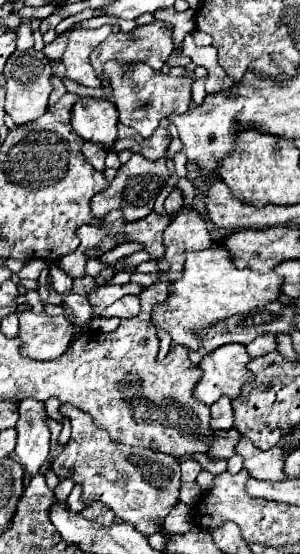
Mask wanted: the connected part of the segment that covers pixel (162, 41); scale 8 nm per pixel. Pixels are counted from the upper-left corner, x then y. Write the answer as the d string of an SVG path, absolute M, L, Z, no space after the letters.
M153 21L149 25L143 27L135 27L133 29L135 37L139 39L127 39L129 35L119 31L119 33L111 33L109 39L105 39L105 43L101 43L95 51L90 55L90 62L97 74L102 73L104 64L109 60L117 60L122 65L135 65L135 63L147 63L153 71L161 73L161 67L165 65L167 57L173 53L173 41L171 41L171 33L165 27L163 21Z

